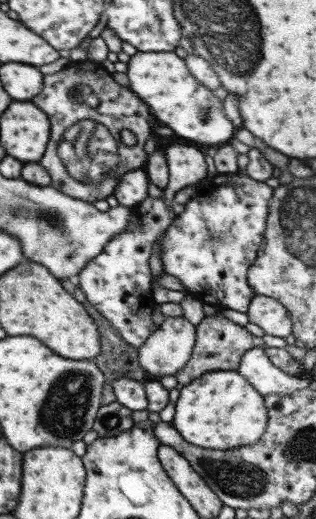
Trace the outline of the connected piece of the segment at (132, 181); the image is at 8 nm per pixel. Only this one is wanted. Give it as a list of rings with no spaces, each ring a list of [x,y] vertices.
[[[143,168],[125,172],[119,179],[114,195],[121,206],[127,206],[130,210],[148,197],[147,190],[150,181]]]

